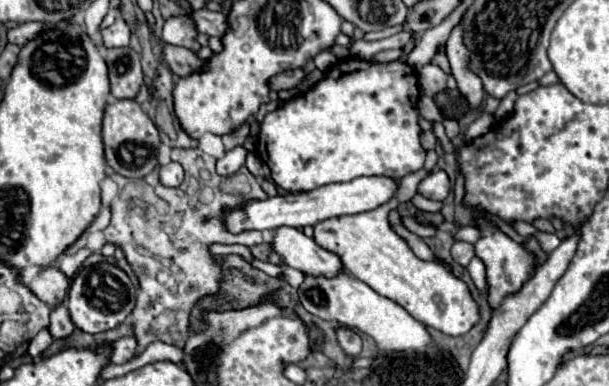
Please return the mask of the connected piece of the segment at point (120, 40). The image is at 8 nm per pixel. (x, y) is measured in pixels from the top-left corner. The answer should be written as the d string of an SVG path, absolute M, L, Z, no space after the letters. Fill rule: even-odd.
M117 18L111 26L101 30L101 36L105 48L121 48L121 46L129 46L131 30L123 18Z

